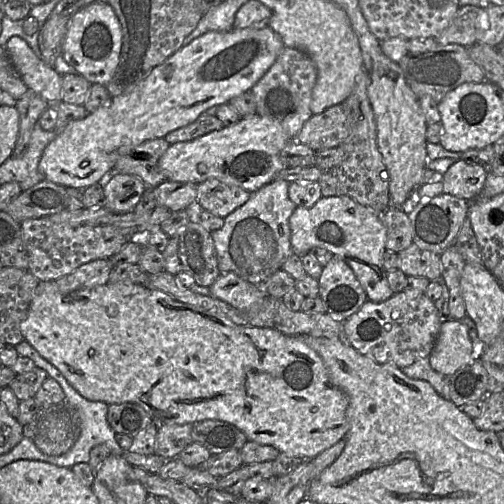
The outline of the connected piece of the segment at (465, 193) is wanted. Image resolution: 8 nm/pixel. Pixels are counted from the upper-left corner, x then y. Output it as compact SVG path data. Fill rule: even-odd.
M462 159L453 164L442 175L443 193L472 202L478 198L486 181L487 166Z

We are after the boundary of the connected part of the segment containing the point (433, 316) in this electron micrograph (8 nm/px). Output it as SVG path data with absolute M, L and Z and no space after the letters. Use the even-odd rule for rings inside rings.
M405 289L399 293L394 293L393 296L383 302L367 300L355 314L344 321L343 333L349 345L375 362L404 367L418 359L429 357L434 348L441 324L436 305L425 292Z

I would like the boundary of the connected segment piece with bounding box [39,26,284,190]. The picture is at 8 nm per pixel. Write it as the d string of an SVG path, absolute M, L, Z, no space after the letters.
M269 26L231 29L228 32L211 31L199 36L156 66L132 89L113 97L106 106L89 113L84 119L71 122L58 132L42 154L39 171L45 180L67 188L84 190L95 183L104 182L113 173L120 148L165 138L171 131L194 122L208 108L226 104L233 97L250 91L273 65L283 47L281 37Z

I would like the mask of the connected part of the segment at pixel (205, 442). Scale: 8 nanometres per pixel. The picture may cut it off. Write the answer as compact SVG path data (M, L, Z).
M208 419L193 424L192 440L215 455L228 450L240 450L248 438L232 424Z

